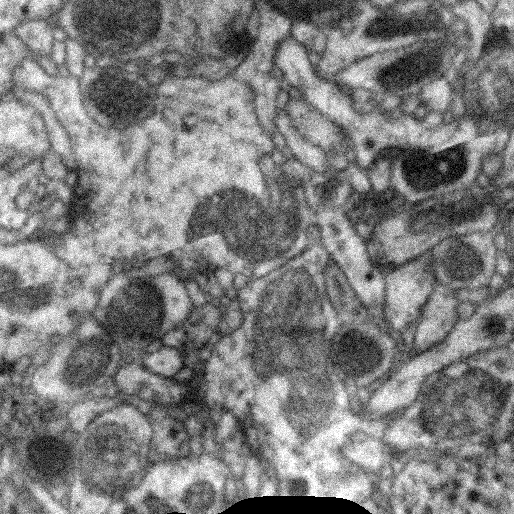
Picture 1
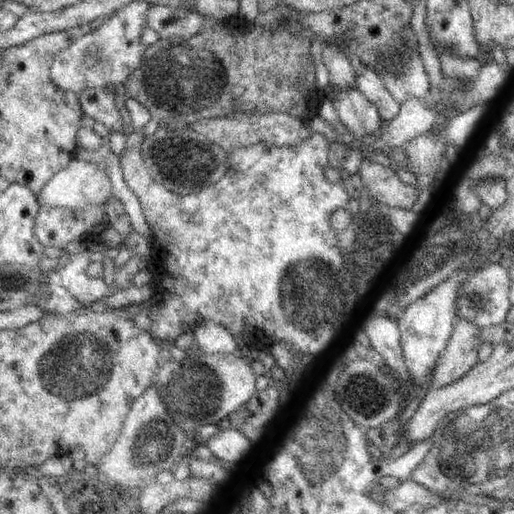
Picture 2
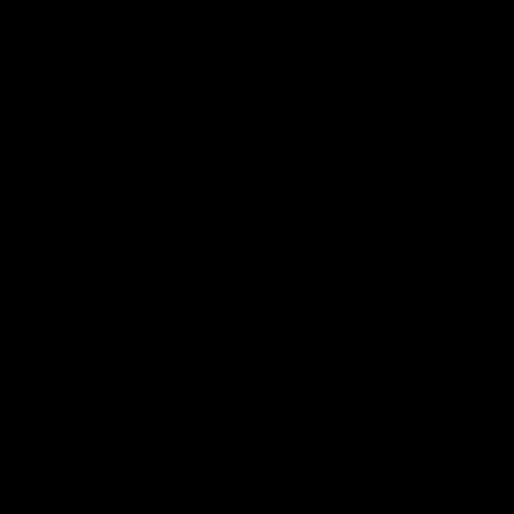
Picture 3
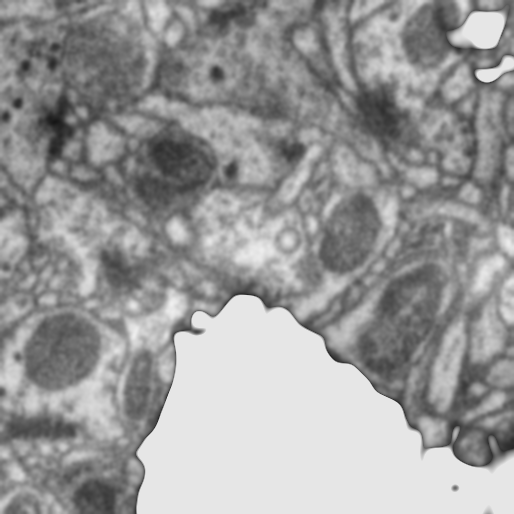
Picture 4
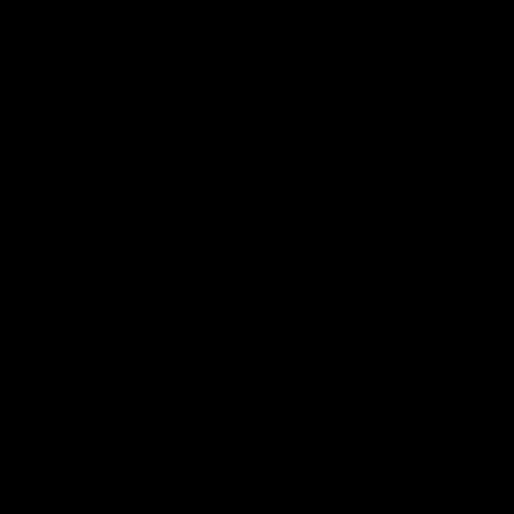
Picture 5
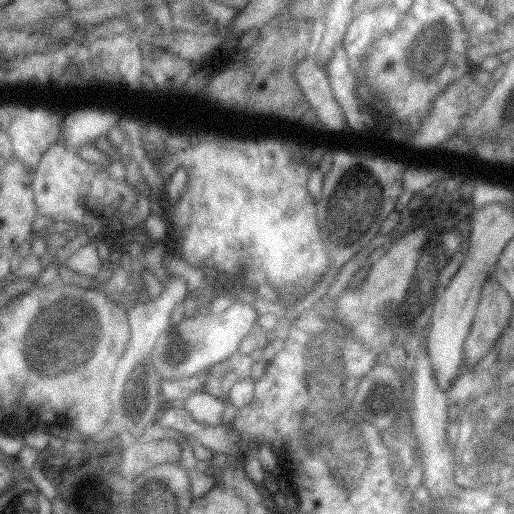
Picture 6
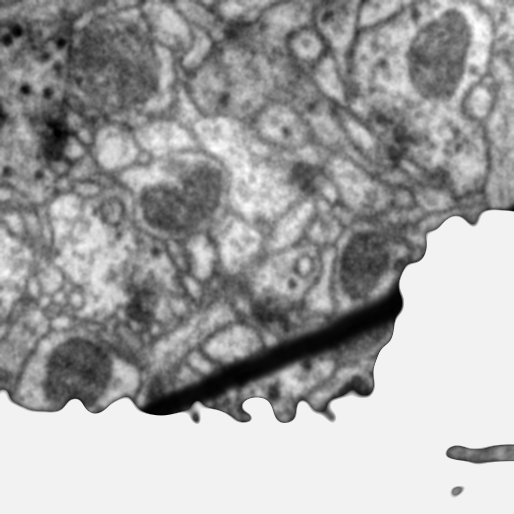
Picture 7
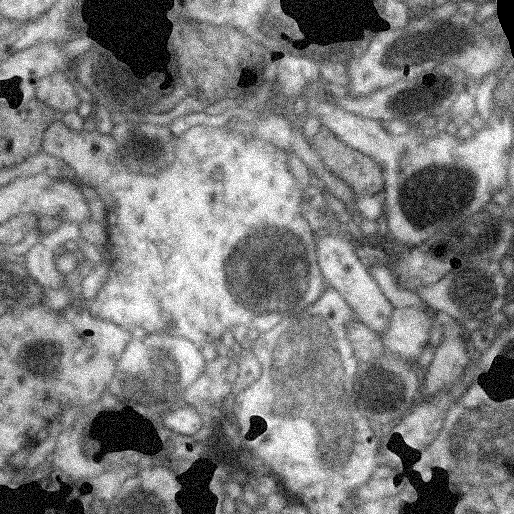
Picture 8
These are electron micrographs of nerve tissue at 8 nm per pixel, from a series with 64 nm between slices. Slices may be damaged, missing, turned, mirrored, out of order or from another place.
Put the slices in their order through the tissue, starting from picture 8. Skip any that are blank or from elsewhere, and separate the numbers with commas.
8, 1, 2, 6, 4, 7

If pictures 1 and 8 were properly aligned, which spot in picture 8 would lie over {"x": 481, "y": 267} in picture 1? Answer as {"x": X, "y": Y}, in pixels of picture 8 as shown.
{"x": 494, "y": 293}

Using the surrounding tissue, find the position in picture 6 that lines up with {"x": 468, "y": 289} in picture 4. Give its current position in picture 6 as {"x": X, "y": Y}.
{"x": 471, "y": 254}

